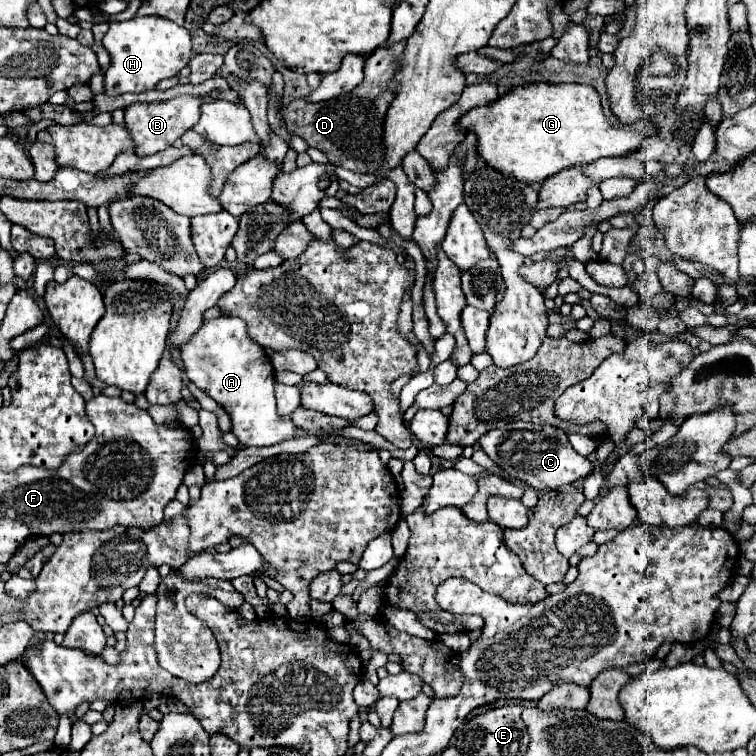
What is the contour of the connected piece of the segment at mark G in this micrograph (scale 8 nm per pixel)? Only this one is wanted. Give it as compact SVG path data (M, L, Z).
M542 82L512 88L494 102L468 110L460 118L460 126L464 132L476 134L476 152L490 168L526 184L544 182L564 168L598 158L626 156L642 148L646 136L656 134L654 126L612 128L592 86Z

